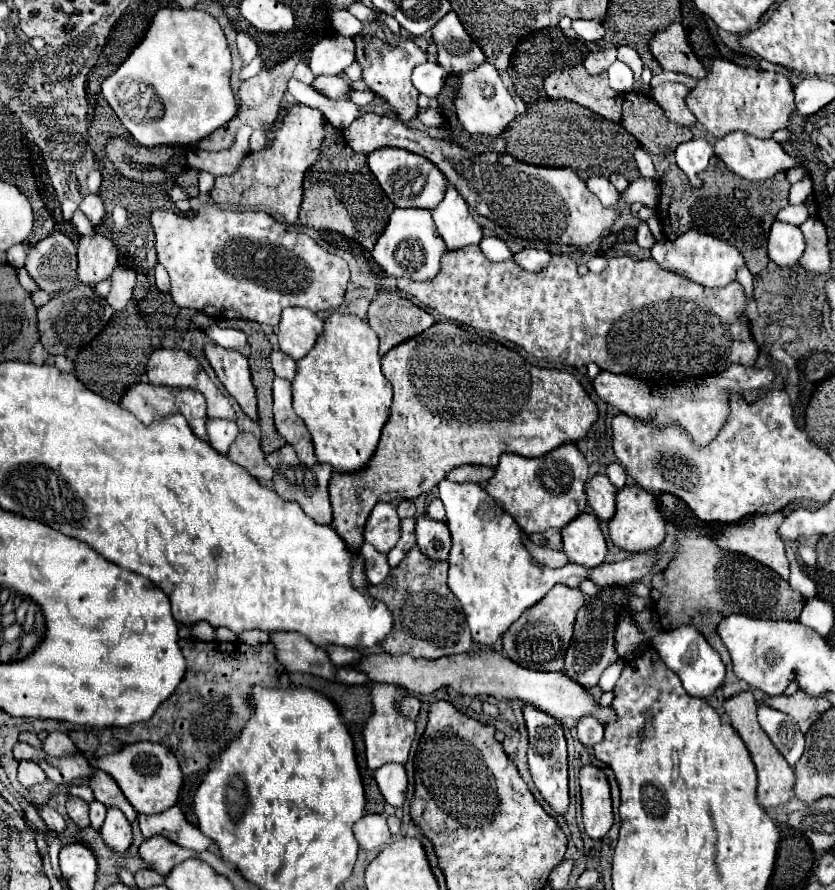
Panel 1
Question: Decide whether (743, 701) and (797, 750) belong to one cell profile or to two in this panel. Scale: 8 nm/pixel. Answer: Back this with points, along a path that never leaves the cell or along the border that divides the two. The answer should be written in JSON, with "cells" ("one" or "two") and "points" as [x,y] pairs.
{"cells":"two","points":[[760,701],[757,713],[758,722],[772,741],[773,747],[776,747],[777,751],[786,759],[786,762],[793,767]]}

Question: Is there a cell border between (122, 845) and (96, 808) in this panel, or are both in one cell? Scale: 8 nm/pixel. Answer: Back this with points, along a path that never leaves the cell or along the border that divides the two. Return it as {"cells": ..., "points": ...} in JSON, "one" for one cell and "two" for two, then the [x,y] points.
{"cells":"two","points":[[100,831],[106,817],[107,807]]}

